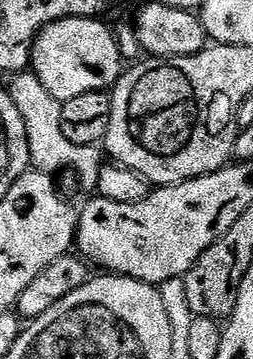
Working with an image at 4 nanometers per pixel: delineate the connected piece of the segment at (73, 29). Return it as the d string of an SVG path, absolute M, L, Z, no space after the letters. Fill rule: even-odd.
M64 18L48 22L33 42L31 70L43 80L43 88L61 103L83 96L83 92L112 91L123 73L116 33L97 18Z

